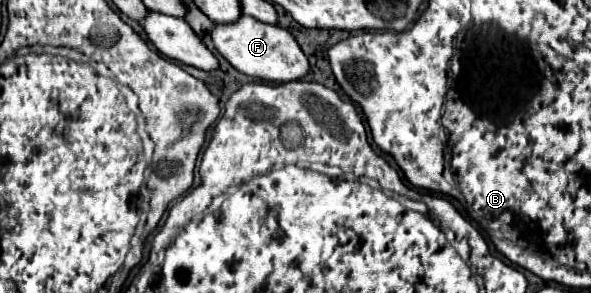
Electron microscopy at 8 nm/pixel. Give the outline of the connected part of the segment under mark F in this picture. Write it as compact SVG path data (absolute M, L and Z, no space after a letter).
M241 16L231 24L213 24L211 40L215 50L239 72L267 82L289 82L303 78L309 70L307 56L301 52L297 40L279 26L257 22L253 16Z

